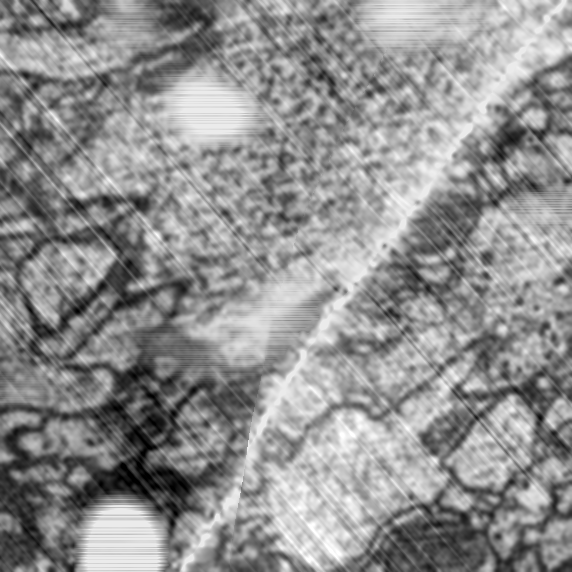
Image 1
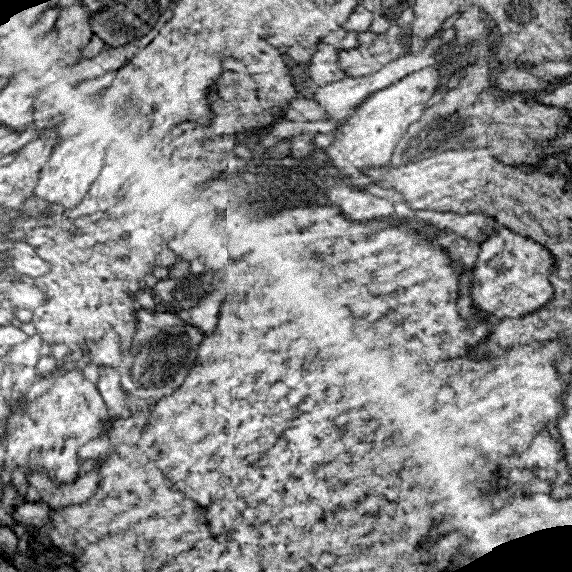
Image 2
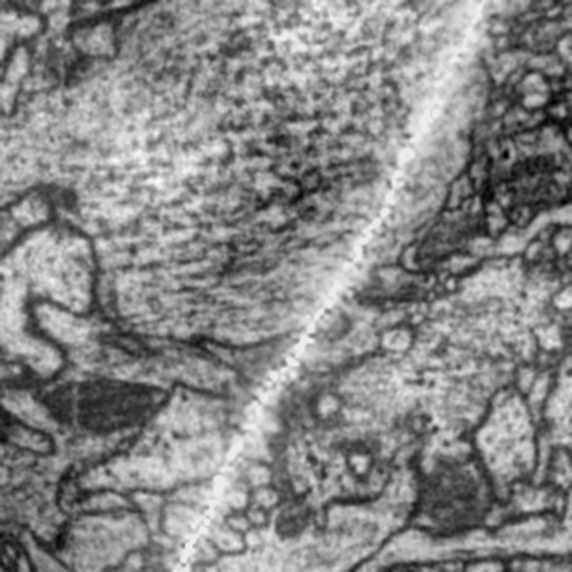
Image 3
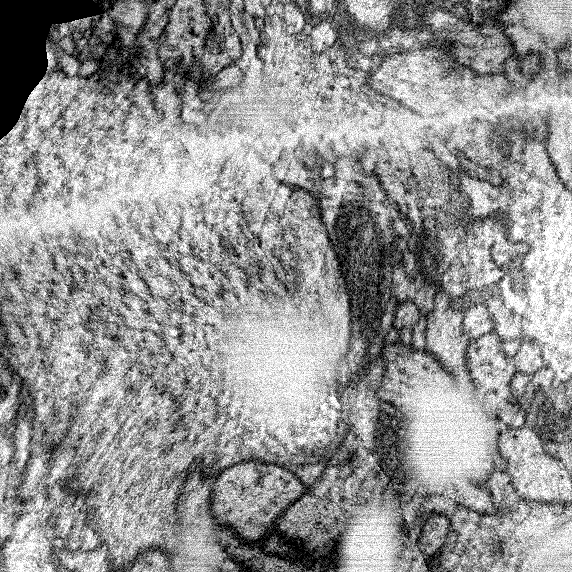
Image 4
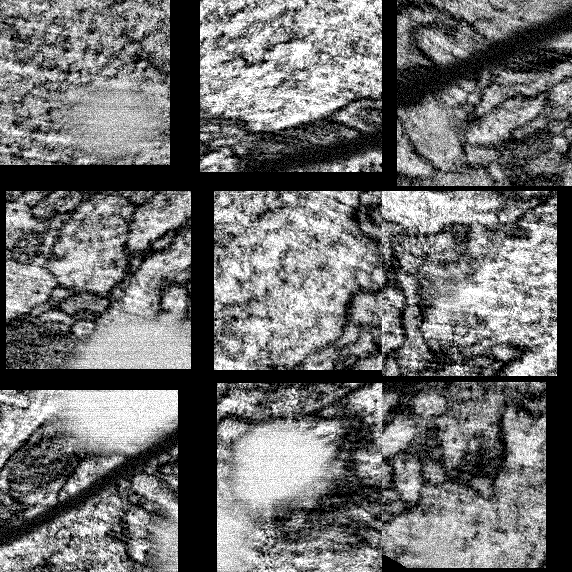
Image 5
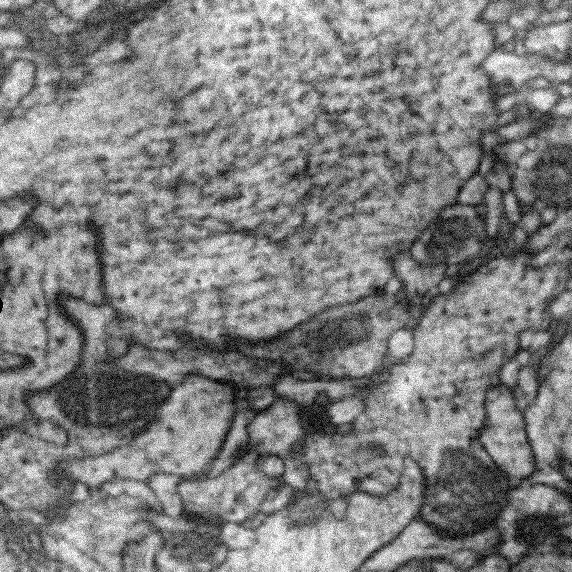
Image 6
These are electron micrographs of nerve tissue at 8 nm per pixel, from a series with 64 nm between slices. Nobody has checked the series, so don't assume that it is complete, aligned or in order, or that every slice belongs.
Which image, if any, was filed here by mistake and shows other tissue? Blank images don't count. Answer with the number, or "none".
none

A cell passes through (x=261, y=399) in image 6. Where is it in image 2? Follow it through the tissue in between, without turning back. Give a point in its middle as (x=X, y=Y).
(x=301, y=147)

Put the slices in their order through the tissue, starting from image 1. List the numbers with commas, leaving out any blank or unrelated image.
1, 5, 2, 4, 3, 6

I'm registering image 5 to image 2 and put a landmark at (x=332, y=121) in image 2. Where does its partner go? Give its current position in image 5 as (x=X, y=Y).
(x=405, y=399)

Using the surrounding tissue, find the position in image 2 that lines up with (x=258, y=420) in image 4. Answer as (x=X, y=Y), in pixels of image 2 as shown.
(x=427, y=304)

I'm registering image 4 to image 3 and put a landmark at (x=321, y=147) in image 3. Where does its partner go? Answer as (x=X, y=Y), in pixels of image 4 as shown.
(x=153, y=263)

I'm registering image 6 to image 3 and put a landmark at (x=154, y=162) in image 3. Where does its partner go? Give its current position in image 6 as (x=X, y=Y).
(x=151, y=157)

